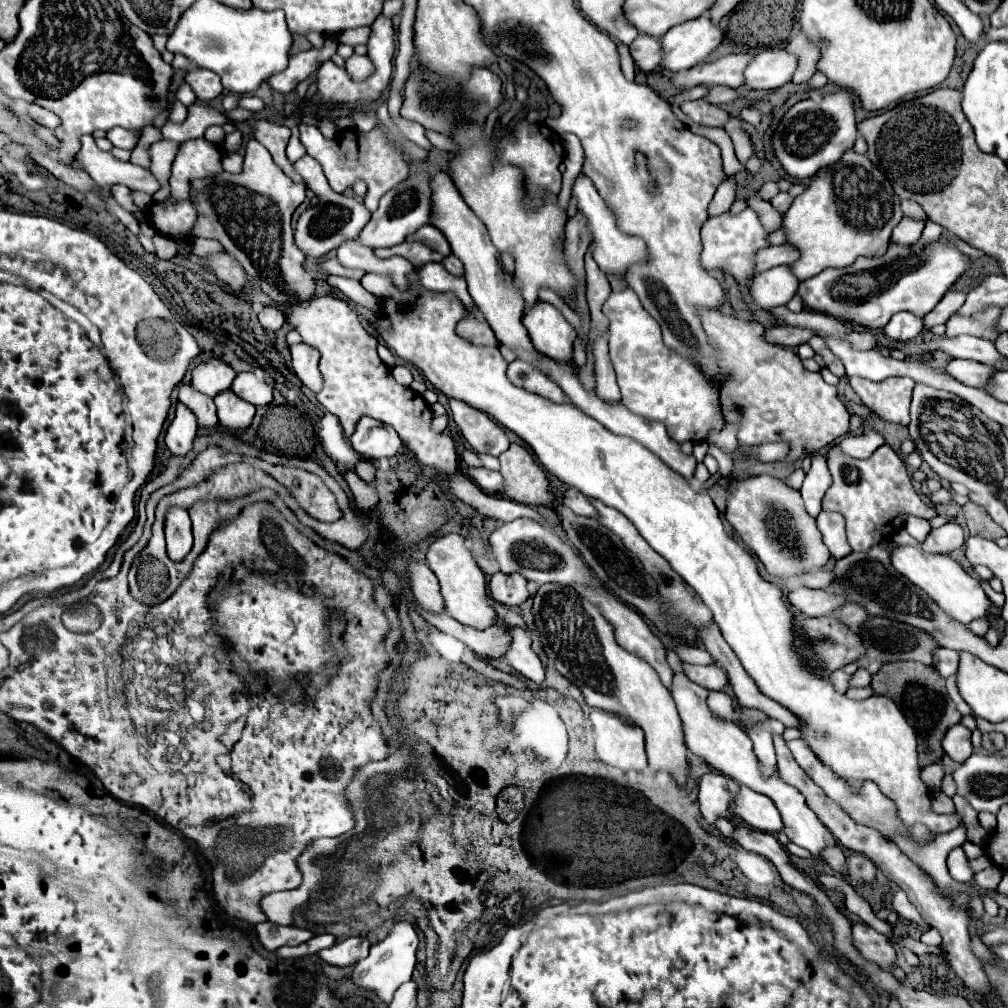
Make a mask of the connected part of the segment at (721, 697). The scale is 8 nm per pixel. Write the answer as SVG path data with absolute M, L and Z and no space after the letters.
M710 692L708 706L720 718L726 718L726 720L732 720L732 722L736 722L736 718L738 718L734 702L732 702L732 698L726 692Z

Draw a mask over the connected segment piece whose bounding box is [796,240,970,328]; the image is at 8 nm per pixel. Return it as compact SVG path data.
M940 240L930 246L890 244L880 258L858 258L848 268L828 268L800 282L796 294L808 310L826 312L828 316L856 322L864 328L882 328L896 312L914 312L914 316L928 314L966 270L968 260L970 258L960 254L952 244Z

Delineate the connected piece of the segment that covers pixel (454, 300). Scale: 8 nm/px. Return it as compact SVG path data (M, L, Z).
M374 272L366 274L360 282L370 294L382 300L382 316L386 316L390 328L376 326L374 330L384 340L388 350L392 350L398 358L422 370L422 374L432 382L432 386L440 390L444 396L462 400L468 406L494 418L506 430L512 430L528 448L532 448L538 462L550 474L560 478L564 484L578 488L582 494L590 498L602 500L604 504L620 510L630 518L630 522L636 526L640 536L646 538L646 542L670 562L670 566L696 590L702 602L712 610L714 622L718 624L724 640L734 650L744 670L754 678L758 688L762 688L762 692L768 698L780 702L802 720L800 726L802 738L808 740L810 748L816 752L822 764L826 764L838 776L850 780L854 788L858 788L858 784L862 784L864 780L876 782L880 790L890 800L896 802L898 816L906 826L922 822L924 826L930 828L932 834L940 834L940 832L950 832L960 824L956 814L940 816L930 810L930 790L920 780L920 770L916 760L918 756L916 734L912 726L906 722L904 714L898 710L898 706L886 696L870 696L860 702L848 700L844 694L838 694L832 688L828 678L822 678L810 668L806 668L804 662L796 656L792 646L794 644L792 612L782 596L782 590L766 582L758 574L754 558L744 550L744 546L740 546L734 538L726 534L720 514L708 494L694 492L680 474L670 470L658 456L654 456L642 444L608 432L606 428L602 428L602 424L582 414L572 404L554 404L542 396L530 394L524 388L510 384L510 380L506 378L508 362L502 358L496 346L470 344L470 340L464 340L462 336L456 334L456 324L466 318L466 308L454 292L424 290L418 282L416 272L408 274L408 288L404 290L398 290L398 286L392 282L390 276L382 276Z

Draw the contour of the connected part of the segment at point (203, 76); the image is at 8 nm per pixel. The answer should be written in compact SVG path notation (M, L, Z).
M194 68L186 74L186 82L192 86L192 90L196 92L198 100L202 102L210 102L216 96L222 94L222 84L220 84L220 76L210 72L210 70L202 70L202 68Z

